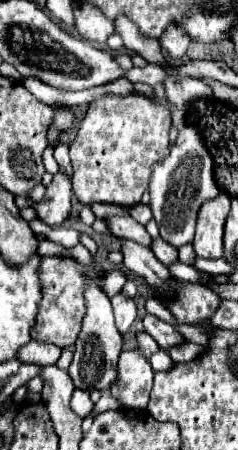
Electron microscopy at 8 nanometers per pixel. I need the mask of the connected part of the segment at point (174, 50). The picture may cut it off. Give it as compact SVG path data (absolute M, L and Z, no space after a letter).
M169 24L169 28L165 28L165 32L161 36L161 46L173 58L181 58L187 50L189 42L191 42L191 38L187 36L185 28L179 24Z

